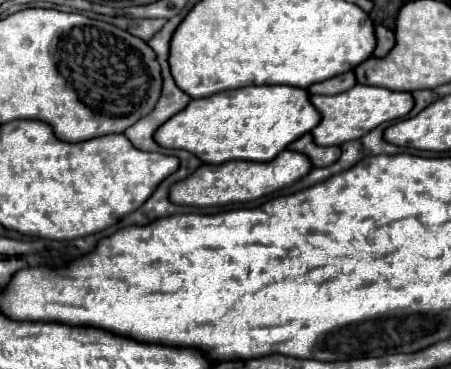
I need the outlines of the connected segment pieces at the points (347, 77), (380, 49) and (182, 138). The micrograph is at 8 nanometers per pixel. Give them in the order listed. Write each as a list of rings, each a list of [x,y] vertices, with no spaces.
[[[348,72],[348,74],[340,74],[340,76],[336,76],[336,78],[330,78],[330,80],[312,84],[312,86],[308,88],[308,92],[310,92],[310,94],[332,96],[332,94],[340,94],[340,92],[344,92],[344,90],[350,90],[354,84],[356,84],[356,76],[354,76],[354,72]]]
[[[376,26],[376,38],[378,38],[378,46],[374,50],[374,56],[384,58],[396,44],[396,36],[392,30],[384,28],[384,26]]]
[[[246,86],[226,90],[208,98],[192,100],[180,114],[172,116],[156,132],[164,148],[182,148],[206,164],[228,160],[268,162],[288,144],[316,128],[320,114],[310,104],[310,94],[296,86]]]

